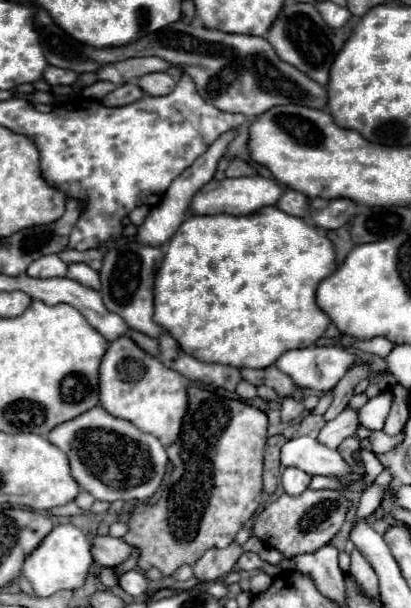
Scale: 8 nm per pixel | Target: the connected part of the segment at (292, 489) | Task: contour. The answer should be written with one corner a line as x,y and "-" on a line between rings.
284,468
282,472
282,486
284,492
290,496
298,496
302,494
310,484
310,476
298,468

